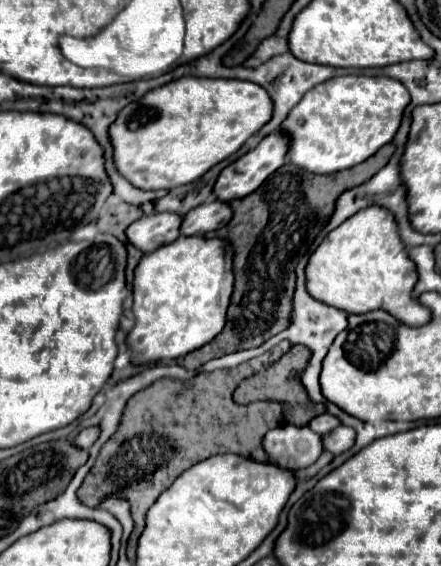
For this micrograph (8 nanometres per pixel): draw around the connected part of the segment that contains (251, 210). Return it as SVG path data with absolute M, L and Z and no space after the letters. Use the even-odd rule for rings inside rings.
M383 145L375 155L367 161L359 163L359 167L351 167L347 171L339 171L335 175L311 175L303 169L287 163L279 167L257 191L243 197L241 201L231 201L233 219L225 227L207 233L205 237L227 239L233 245L233 295L227 309L227 321L223 331L209 341L207 345L191 351L185 357L185 369L197 371L203 363L223 357L227 353L239 349L251 349L263 345L269 337L283 331L289 323L291 315L291 299L295 291L295 265L301 255L305 255L317 237L317 233L325 227L335 207L335 199L345 189L357 187L359 183L371 179L383 163L393 155L395 145Z

